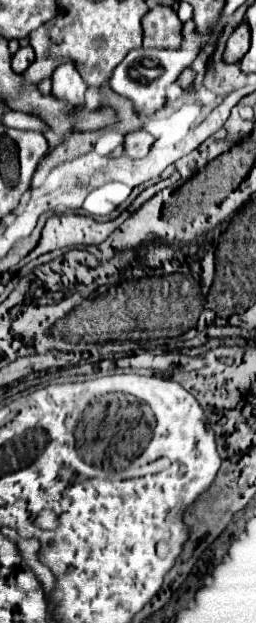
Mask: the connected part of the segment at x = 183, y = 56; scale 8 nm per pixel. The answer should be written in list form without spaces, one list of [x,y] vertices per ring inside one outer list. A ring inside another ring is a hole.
[[[193,34],[189,38],[183,40],[183,44],[179,46],[179,50],[171,50],[171,48],[135,48],[131,50],[125,60],[113,70],[111,78],[107,80],[107,84],[111,86],[113,92],[133,100],[135,108],[149,116],[155,110],[159,110],[165,104],[165,90],[179,78],[179,74],[191,66],[191,62],[201,54],[201,50],[209,44],[209,36],[205,34]]]

